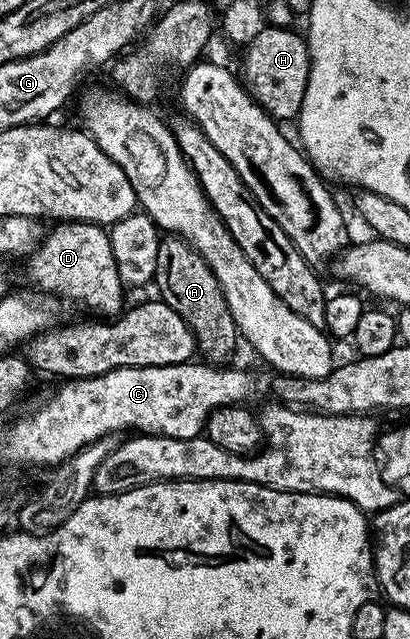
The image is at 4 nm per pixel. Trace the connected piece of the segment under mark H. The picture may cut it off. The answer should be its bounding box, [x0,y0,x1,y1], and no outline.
[244,25,310,123]

